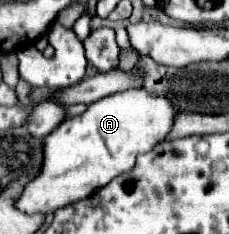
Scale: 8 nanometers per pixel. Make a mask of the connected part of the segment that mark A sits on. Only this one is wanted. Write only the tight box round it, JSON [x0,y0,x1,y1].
[17,88,179,214]

